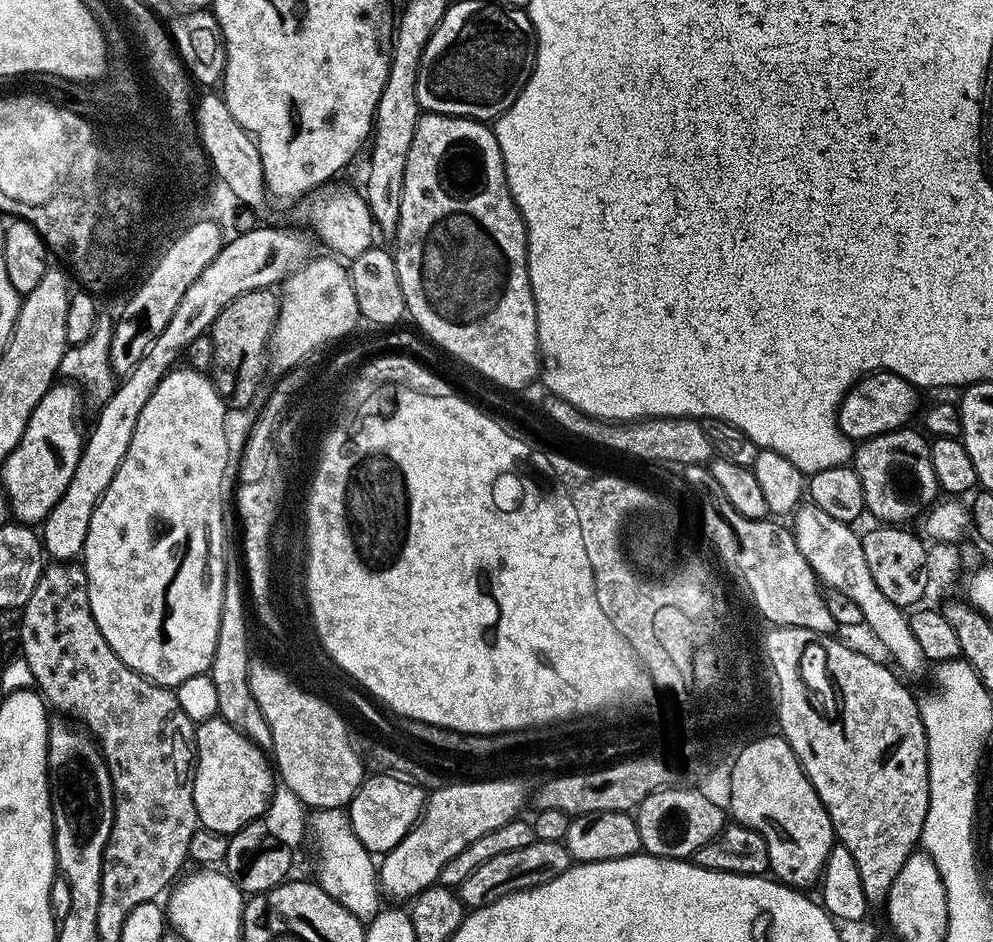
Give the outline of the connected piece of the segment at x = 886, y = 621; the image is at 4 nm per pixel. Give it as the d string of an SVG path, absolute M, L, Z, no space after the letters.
M811 502L796 509L795 520L794 535L798 542L798 550L802 550L802 558L810 562L816 579L825 589L841 592L860 607L864 614L863 623L868 624L869 630L880 639L881 646L896 659L895 667L905 677L918 675L924 666L926 667L922 648L914 638L914 631L905 609L894 606L894 602L890 602L890 598L886 598L886 594L878 590L878 582L874 582L873 576L870 575L861 533L856 533L857 529L851 524L843 524L838 522L838 518L830 518L826 510Z

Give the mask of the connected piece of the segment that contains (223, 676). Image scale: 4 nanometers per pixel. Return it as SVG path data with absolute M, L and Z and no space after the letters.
M239 555L227 557L228 577L224 591L222 626L218 632L218 650L214 654L214 662L210 673L211 680L218 694L217 713L219 719L225 720L234 730L238 730L246 738L250 738L262 749L274 749L274 734L270 730L270 722L266 722L266 714L262 714L262 706L258 706L254 698L254 690L250 690L250 666L254 659L252 640L248 637L248 616L250 620L250 604L246 599L245 565Z

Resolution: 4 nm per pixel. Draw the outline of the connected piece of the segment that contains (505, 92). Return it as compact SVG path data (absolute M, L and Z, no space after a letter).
M456 2L442 18L422 54L418 70L417 100L421 113L495 122L512 109L514 102L518 102L536 69L540 44L536 40L532 17L525 9L506 8L496 4L476 4L473 8L463 8Z

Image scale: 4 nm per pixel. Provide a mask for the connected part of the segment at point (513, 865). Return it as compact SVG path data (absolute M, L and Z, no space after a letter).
M542 842L526 846L526 850L514 850L514 854L501 854L498 858L486 862L486 866L478 866L470 878L458 889L458 895L464 902L465 909L475 910L485 908L502 898L512 896L515 892L528 892L543 884L554 882L562 874L566 874L574 867L572 855L564 844Z

